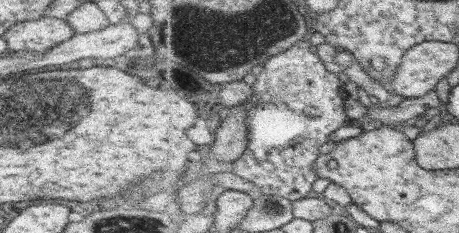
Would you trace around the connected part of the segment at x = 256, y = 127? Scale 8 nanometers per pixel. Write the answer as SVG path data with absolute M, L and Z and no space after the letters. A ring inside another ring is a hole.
M306 41L272 56L256 78L252 91L259 101L250 113L249 146L237 160L236 173L250 181L250 173L256 165L258 177L254 179L262 193L267 191L268 194L290 198L292 201L304 199L319 177L315 163L321 156L320 147L328 143L328 137L336 129L351 121L344 111L347 100L345 84L340 77L326 69L324 61ZM264 99L268 109L256 111L260 105L264 105Z

